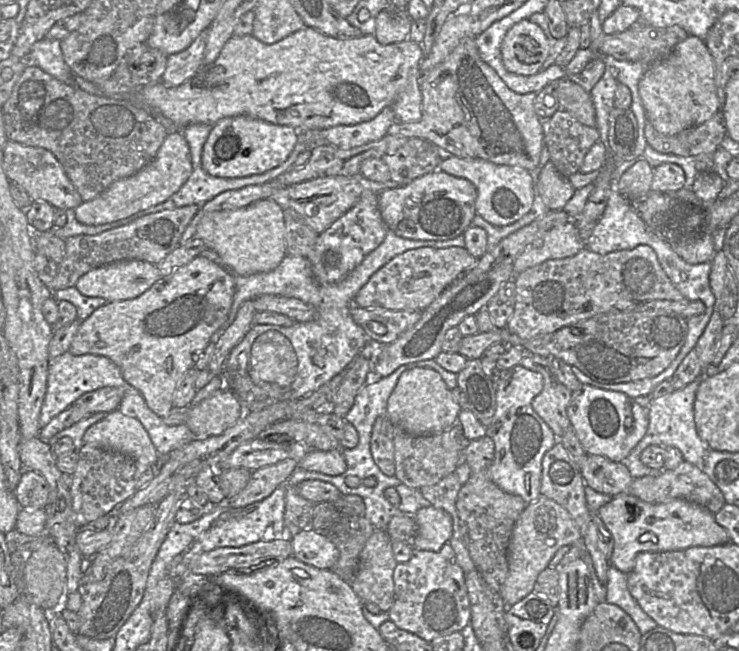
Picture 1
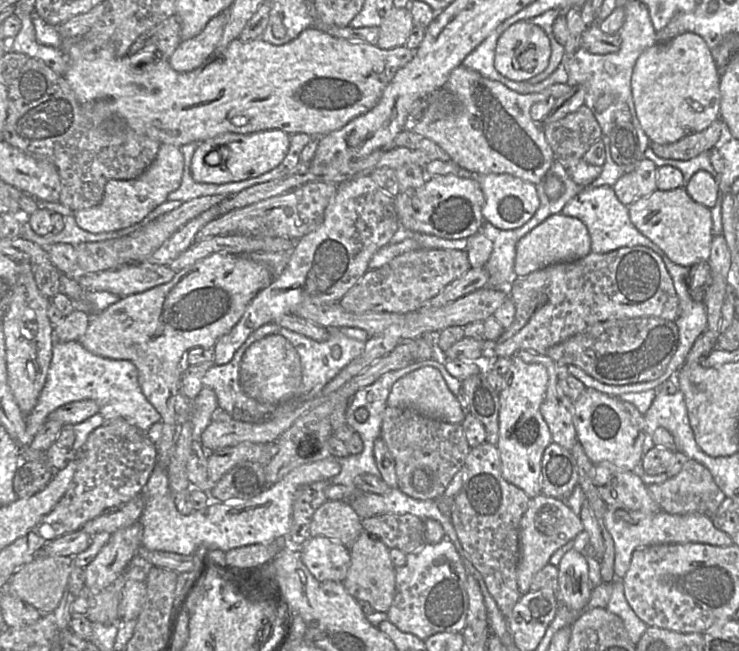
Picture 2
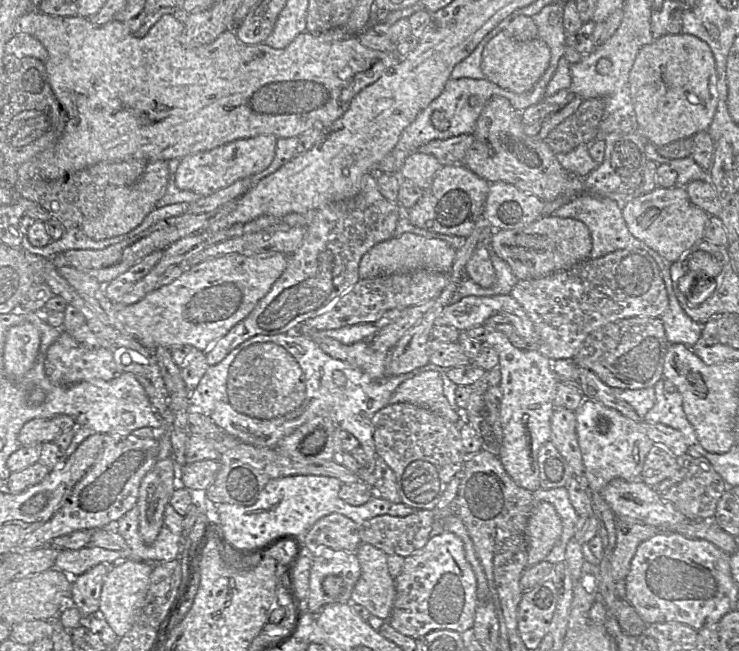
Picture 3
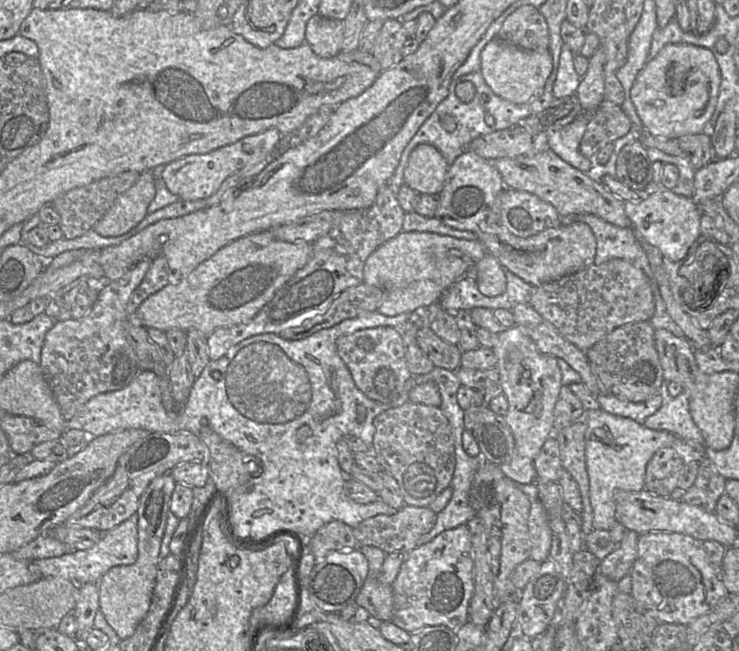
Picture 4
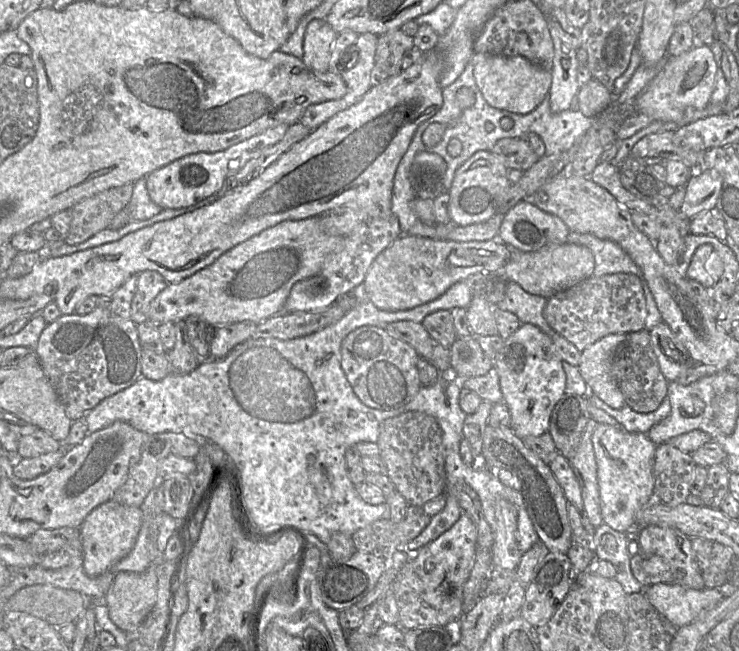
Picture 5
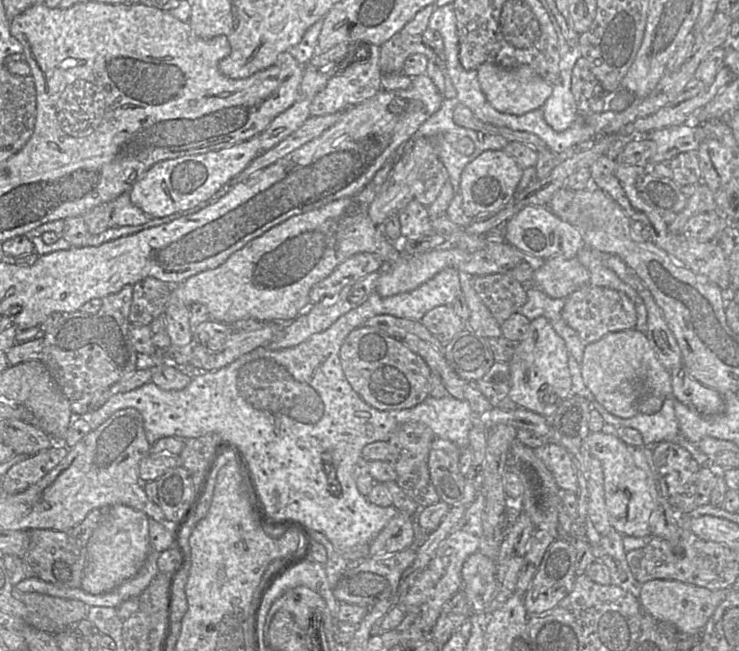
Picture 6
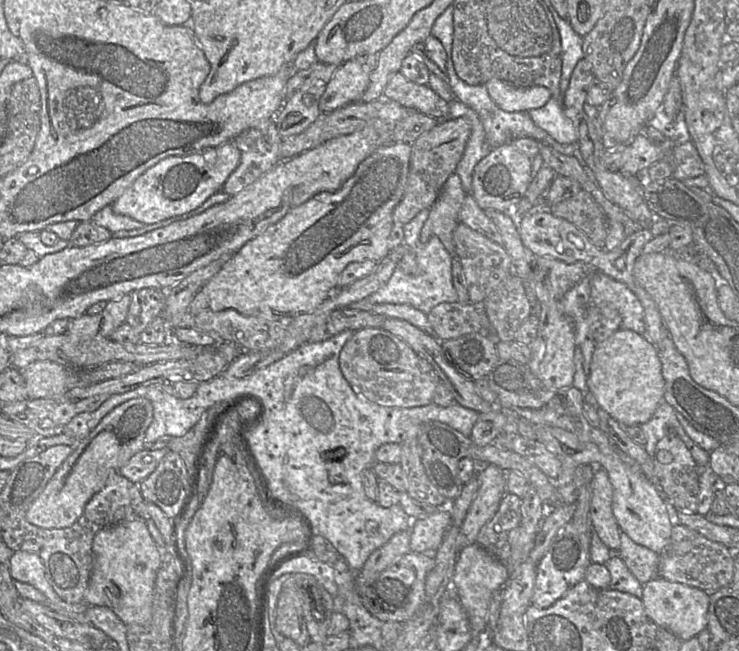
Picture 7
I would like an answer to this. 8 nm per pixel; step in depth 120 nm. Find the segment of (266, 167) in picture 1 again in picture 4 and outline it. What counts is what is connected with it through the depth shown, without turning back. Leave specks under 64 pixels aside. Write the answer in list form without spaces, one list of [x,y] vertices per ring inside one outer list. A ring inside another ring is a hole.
[[[276,129],[246,136],[237,142],[217,148],[206,154],[190,154],[167,163],[161,178],[167,189],[181,200],[194,201],[212,196],[222,182],[247,165],[256,164],[266,158],[272,158],[281,139],[281,133]]]

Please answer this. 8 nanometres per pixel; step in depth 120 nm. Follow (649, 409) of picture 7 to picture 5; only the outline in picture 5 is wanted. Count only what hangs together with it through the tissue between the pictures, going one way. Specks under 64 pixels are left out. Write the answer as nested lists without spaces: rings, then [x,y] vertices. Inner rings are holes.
[[[626,333],[601,338],[581,352],[578,366],[582,378],[593,394],[614,409],[621,409],[626,405],[612,373],[614,353],[626,338]]]

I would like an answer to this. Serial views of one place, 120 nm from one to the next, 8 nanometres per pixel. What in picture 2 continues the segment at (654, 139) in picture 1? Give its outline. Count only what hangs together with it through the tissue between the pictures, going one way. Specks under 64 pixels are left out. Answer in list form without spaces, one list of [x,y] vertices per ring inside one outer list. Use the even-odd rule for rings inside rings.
[[[721,118],[713,121],[706,129],[689,134],[670,144],[650,143],[653,152],[663,159],[690,160],[704,151],[715,147],[721,134]]]

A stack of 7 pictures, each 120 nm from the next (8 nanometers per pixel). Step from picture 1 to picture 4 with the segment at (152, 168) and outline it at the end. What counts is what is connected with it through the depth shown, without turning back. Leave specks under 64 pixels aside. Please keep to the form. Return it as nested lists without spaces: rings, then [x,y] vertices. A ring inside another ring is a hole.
[[[144,171],[131,188],[117,197],[93,230],[103,237],[116,237],[129,232],[147,215],[155,192],[152,171]]]

